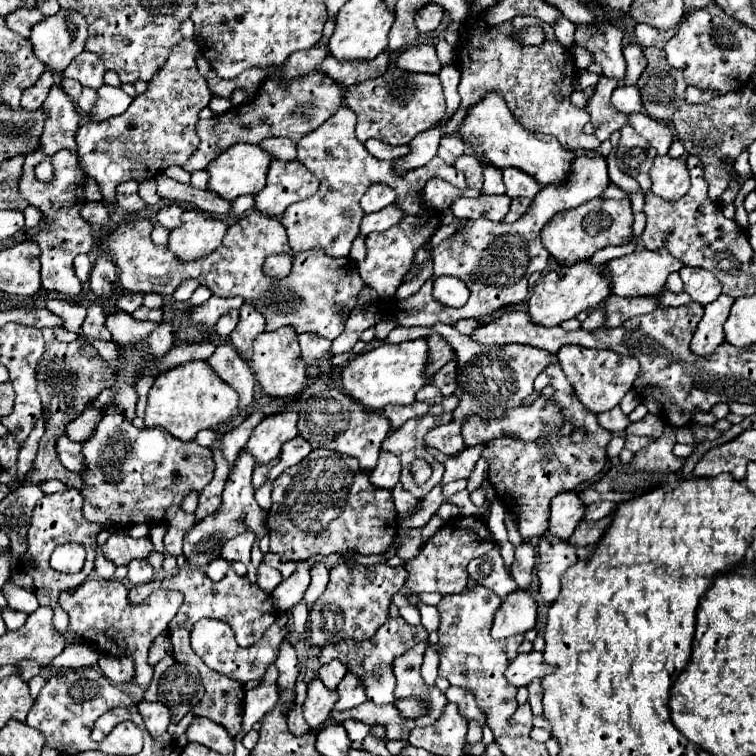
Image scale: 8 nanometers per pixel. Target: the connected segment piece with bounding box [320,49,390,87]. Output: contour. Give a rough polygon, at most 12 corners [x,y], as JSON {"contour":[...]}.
{"contour":[[390,51],[374,61],[338,63],[328,55],[320,73],[350,87],[388,69]]}

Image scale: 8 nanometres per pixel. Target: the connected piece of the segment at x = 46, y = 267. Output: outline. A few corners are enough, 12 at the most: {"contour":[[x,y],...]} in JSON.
{"contour":[[56,219],[29,238],[42,289],[78,295],[74,257],[94,245],[90,223]]}

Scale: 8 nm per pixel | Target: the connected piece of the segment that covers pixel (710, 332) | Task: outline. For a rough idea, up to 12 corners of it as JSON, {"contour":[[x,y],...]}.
{"contour":[[720,295],[704,307],[692,337],[696,355],[724,343],[724,323],[734,299]]}

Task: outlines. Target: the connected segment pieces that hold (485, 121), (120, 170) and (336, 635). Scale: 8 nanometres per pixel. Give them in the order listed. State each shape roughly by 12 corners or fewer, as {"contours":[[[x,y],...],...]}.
{"contours":[[[498,93],[468,111],[458,135],[500,169],[540,187],[564,183],[572,151],[530,133]],[[182,39],[122,115],[76,135],[106,203],[192,153],[212,99]],[[334,565],[310,609],[310,645],[366,641],[404,567]]]}

